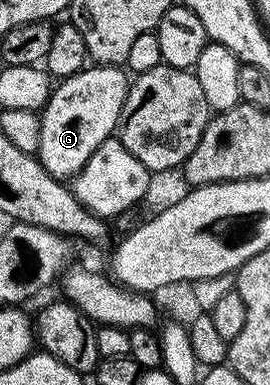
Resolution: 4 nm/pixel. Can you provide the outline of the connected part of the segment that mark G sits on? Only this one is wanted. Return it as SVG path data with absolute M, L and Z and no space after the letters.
M89 65L54 86L53 94L40 112L41 131L37 135L36 156L47 173L69 181L81 172L91 153L116 132L130 82L130 76L120 66Z

